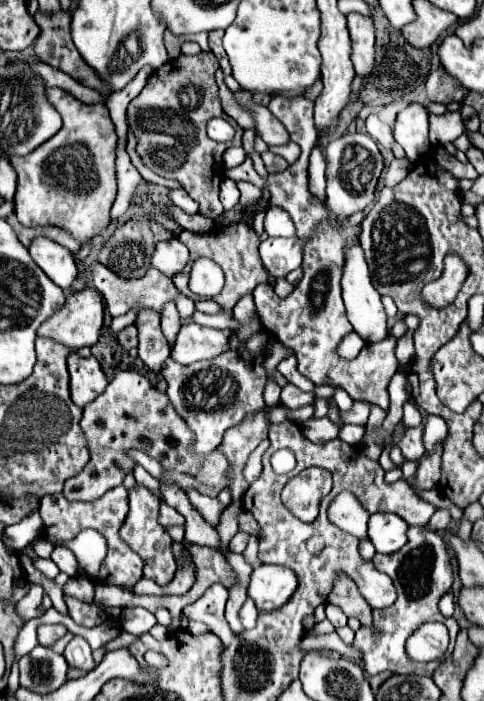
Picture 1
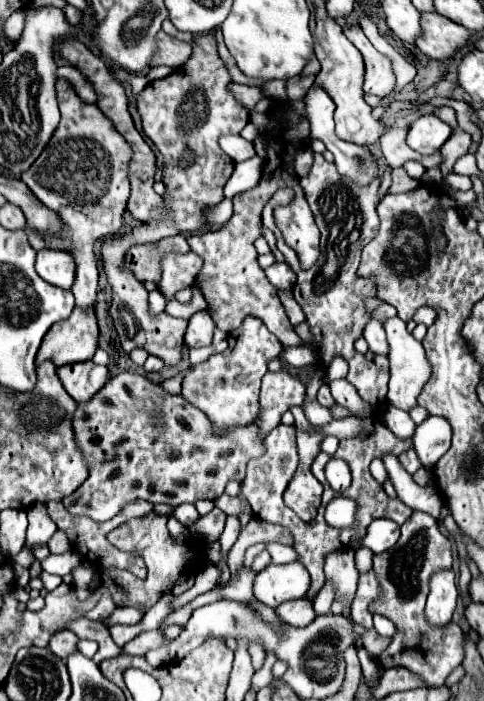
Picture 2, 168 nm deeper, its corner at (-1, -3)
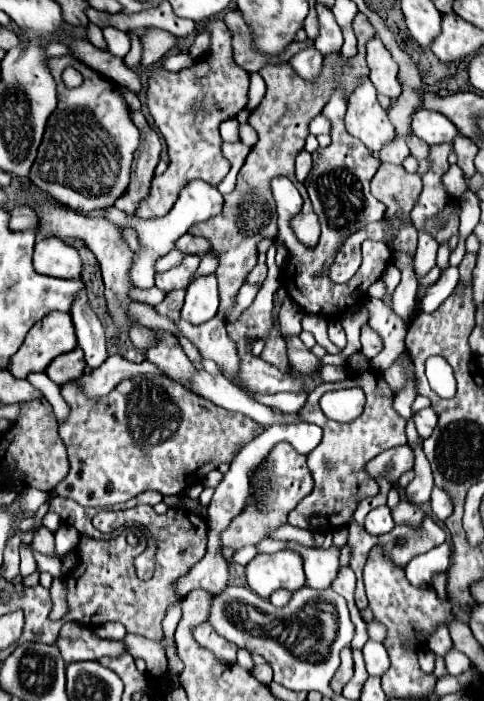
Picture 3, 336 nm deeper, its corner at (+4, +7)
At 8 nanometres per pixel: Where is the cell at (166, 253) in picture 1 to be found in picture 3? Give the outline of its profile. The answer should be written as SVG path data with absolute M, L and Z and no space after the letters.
M189 254L189 256L185 256L185 260L183 260L179 266L175 266L175 268L163 272L163 274L157 274L155 286L157 286L159 290L163 290L163 292L187 288L187 284L189 284L189 280L191 280L191 276L195 274L197 266L199 266L199 256Z

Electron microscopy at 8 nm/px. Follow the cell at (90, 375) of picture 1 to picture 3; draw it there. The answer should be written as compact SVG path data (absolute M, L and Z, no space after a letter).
M75 348L71 352L65 352L61 356L57 356L45 370L45 374L59 386L63 386L65 382L69 382L71 378L77 378L83 374L85 370L85 358L83 358L83 350Z

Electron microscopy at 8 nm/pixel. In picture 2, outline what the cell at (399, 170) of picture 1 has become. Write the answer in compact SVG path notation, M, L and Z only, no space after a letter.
M394 168L392 170L392 184L388 188L388 194L400 194L400 192L410 192L420 186L420 180L414 180L406 174L404 168Z

